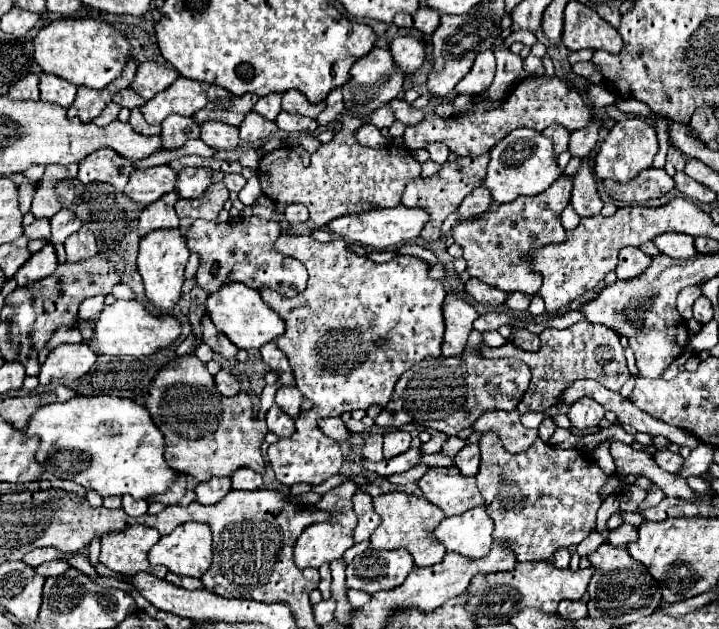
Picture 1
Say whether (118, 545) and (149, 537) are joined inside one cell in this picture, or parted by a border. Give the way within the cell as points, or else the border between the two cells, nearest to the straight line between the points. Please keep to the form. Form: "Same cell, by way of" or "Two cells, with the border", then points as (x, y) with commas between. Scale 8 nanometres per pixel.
Same cell, by way of (138, 542)

